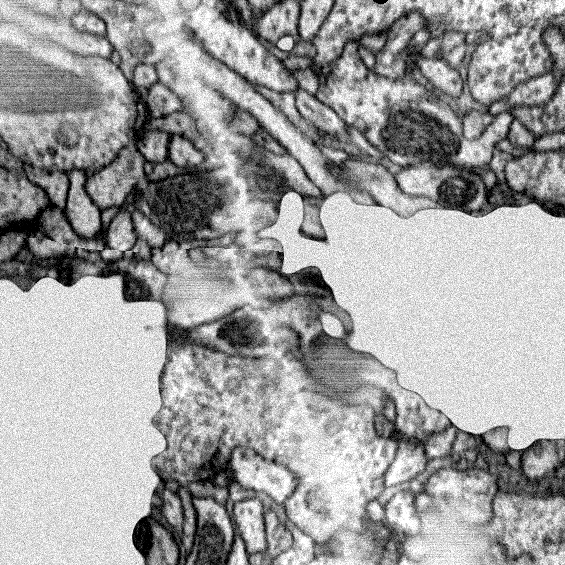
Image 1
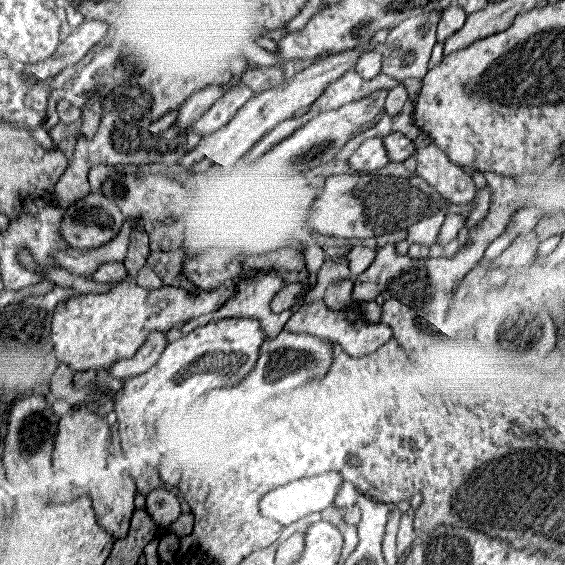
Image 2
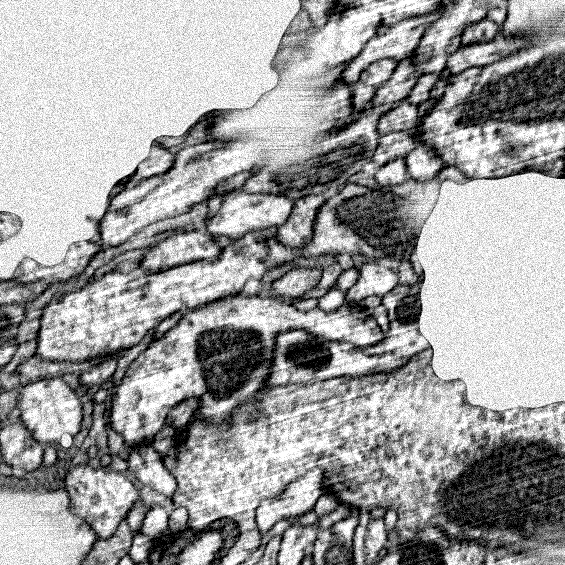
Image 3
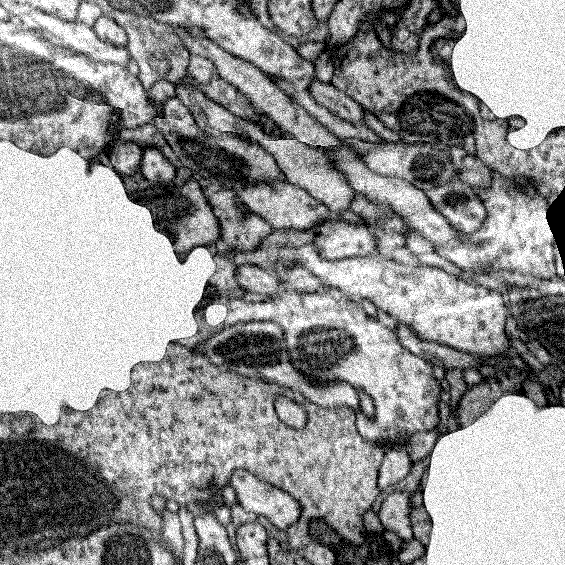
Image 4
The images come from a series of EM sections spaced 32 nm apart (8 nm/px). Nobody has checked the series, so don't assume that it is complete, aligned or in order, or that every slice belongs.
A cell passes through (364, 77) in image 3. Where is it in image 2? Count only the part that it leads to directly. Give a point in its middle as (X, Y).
(369, 66)

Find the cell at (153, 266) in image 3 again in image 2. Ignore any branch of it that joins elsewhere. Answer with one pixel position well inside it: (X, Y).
(212, 272)

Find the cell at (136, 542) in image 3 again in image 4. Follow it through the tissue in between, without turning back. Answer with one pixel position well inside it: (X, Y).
(410, 551)

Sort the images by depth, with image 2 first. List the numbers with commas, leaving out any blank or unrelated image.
2, 4, 1, 3

